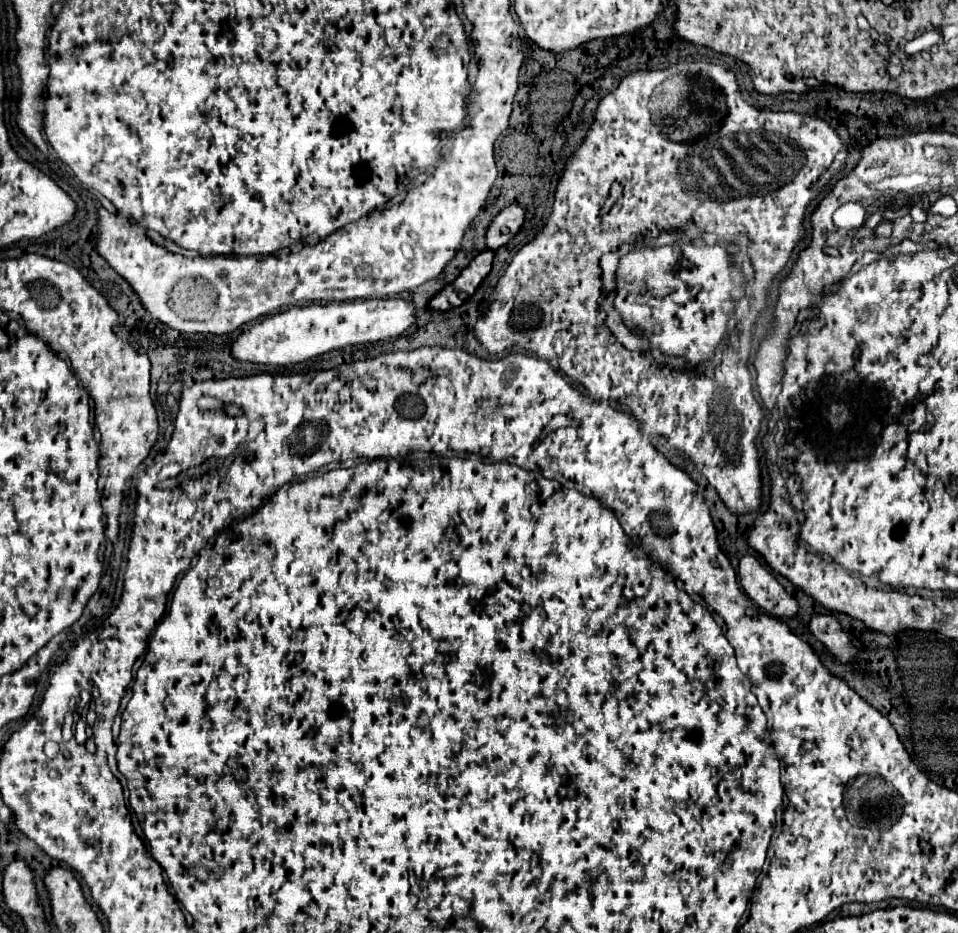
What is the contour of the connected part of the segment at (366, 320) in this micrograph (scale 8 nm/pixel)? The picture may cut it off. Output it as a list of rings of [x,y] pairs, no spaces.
[[[400,298],[356,300],[344,304],[338,302],[312,304],[302,308],[294,306],[290,310],[268,316],[262,322],[254,324],[248,332],[242,332],[232,344],[232,354],[244,362],[288,366],[292,362],[302,362],[350,344],[400,336],[412,322],[414,322],[414,308],[410,302]]]

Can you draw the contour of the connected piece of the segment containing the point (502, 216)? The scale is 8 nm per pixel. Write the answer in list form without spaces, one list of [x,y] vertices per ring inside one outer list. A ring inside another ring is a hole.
[[[506,206],[500,210],[500,214],[490,222],[486,230],[486,246],[490,250],[496,250],[504,246],[522,226],[524,222],[524,208],[522,206]]]

